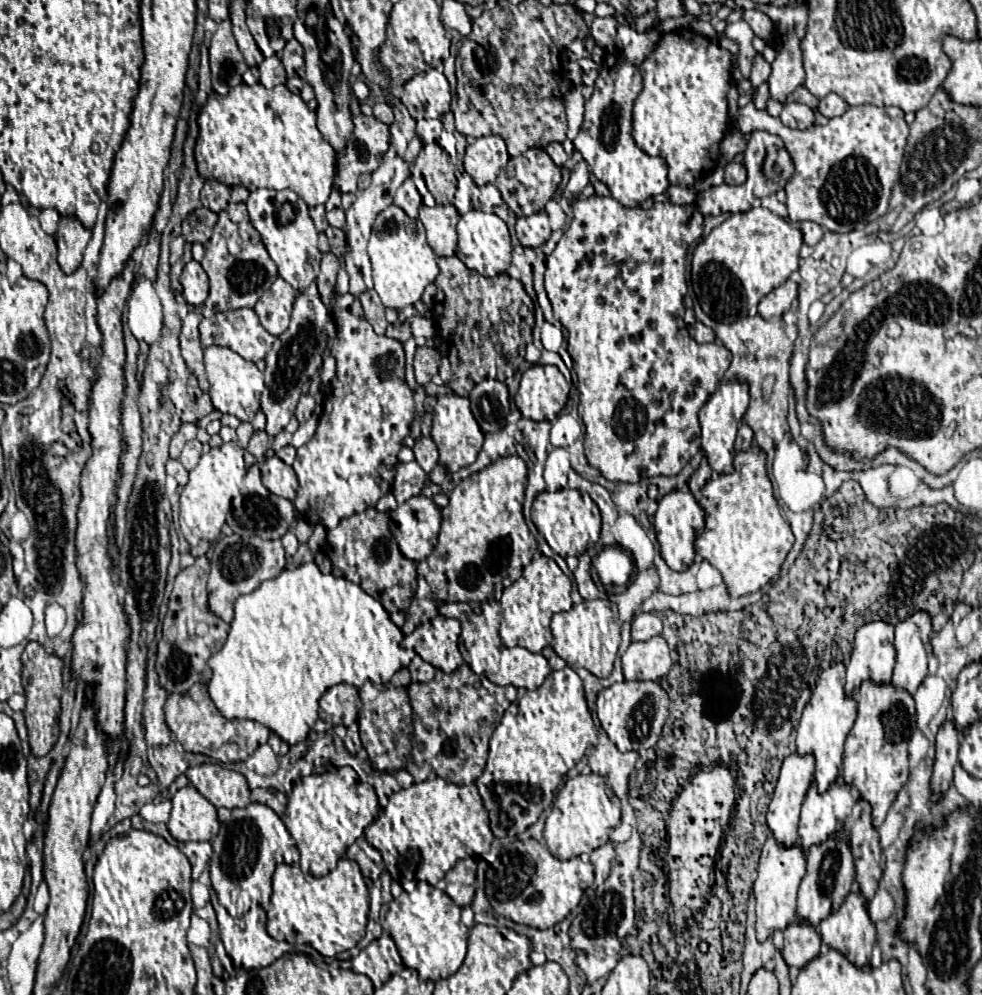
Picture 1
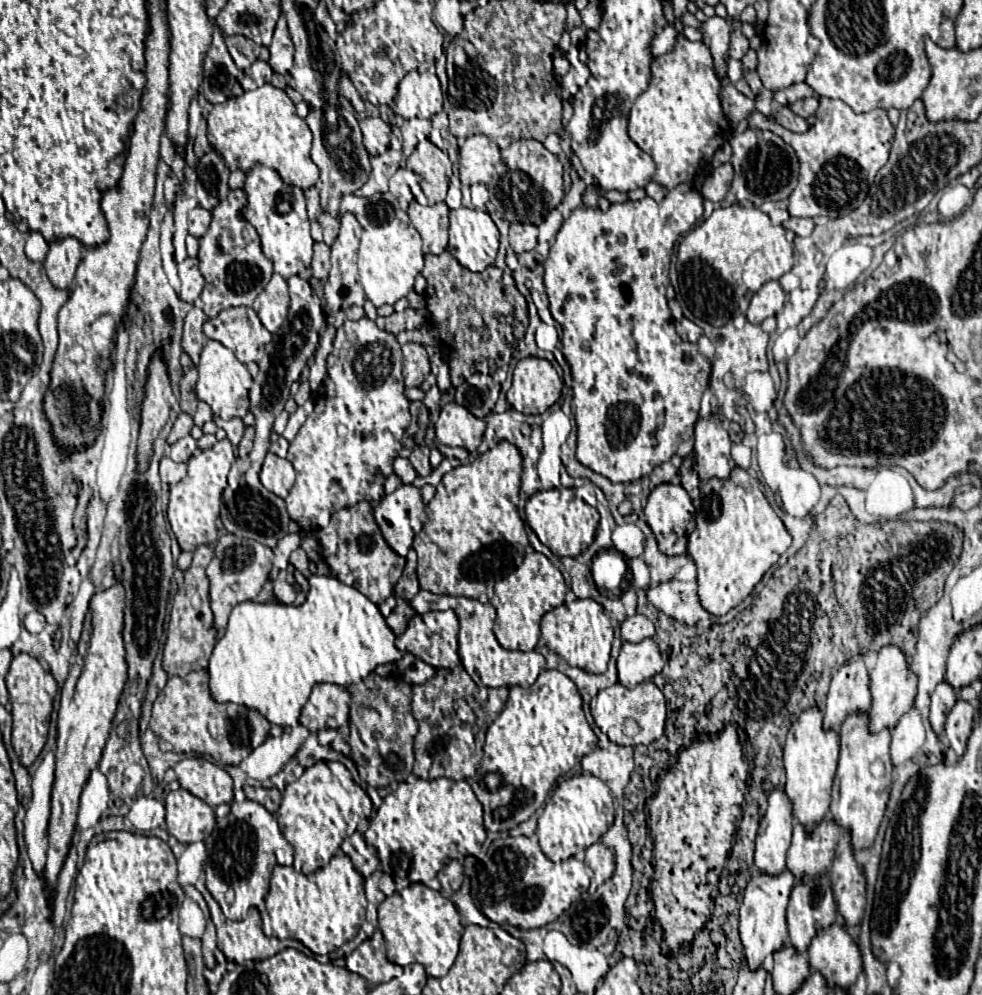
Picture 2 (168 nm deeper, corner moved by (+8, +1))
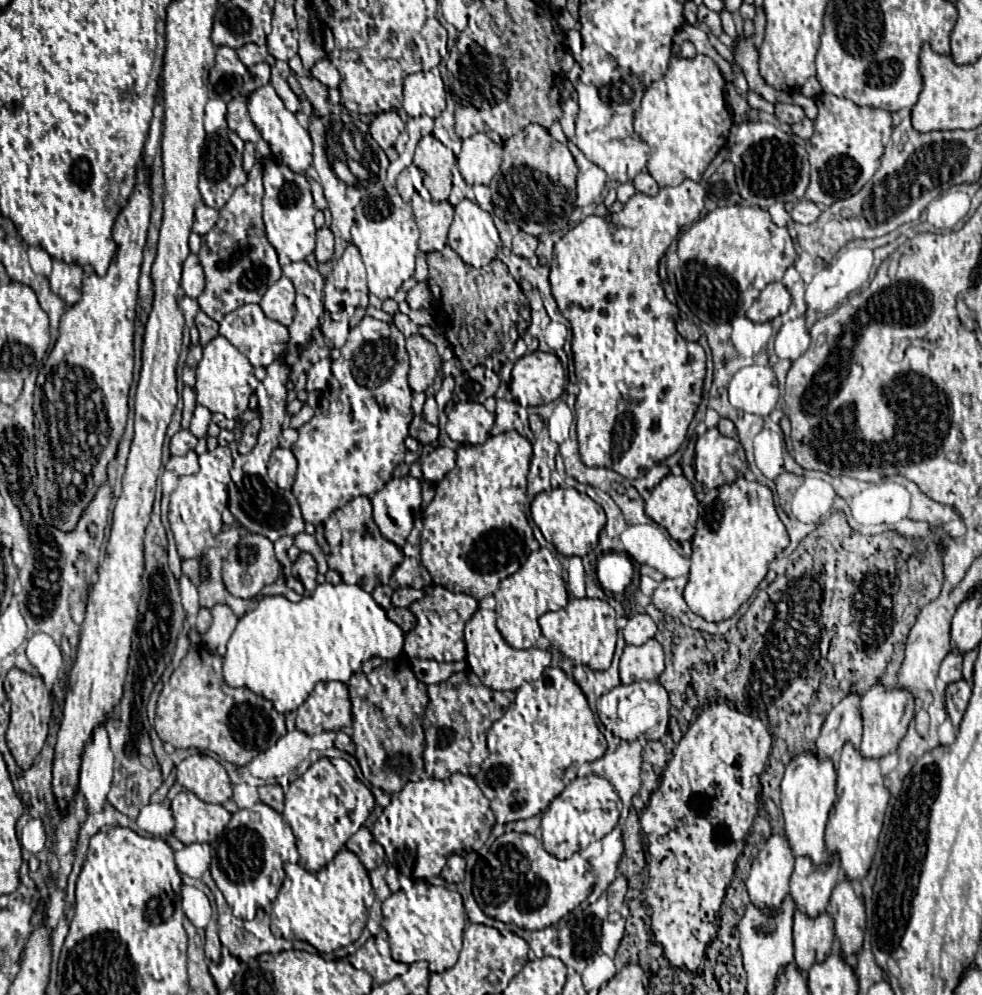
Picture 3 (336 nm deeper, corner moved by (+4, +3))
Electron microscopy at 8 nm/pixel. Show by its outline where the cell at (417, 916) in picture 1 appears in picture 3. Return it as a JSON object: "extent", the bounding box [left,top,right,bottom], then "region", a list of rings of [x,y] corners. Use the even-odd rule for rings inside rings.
{"extent":[382,880,464,972],"region":[[[415,880],[414,892],[398,890],[382,902],[382,928],[388,932],[392,958],[404,964],[426,960],[430,972],[444,972],[458,960],[463,943],[464,906],[462,896],[444,886],[432,886],[423,880]],[[388,920],[388,928],[386,928]]]}

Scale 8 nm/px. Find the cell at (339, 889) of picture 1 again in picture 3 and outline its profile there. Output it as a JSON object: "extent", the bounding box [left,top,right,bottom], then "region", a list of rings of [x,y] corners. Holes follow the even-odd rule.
{"extent":[270,850,375,952],"region":[[[340,850],[338,856],[316,874],[300,864],[284,864],[284,870],[286,880],[273,902],[270,915],[274,936],[303,940],[318,952],[334,952],[360,938],[375,894],[368,872],[354,852]]]}

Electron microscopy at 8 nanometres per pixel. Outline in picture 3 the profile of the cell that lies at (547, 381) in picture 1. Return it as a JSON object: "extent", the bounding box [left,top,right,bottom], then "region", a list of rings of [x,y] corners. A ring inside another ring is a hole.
{"extent":[510,352,566,406],"region":[[[532,352],[522,356],[512,368],[510,394],[520,406],[540,406],[556,400],[566,386],[565,370],[558,356]]]}

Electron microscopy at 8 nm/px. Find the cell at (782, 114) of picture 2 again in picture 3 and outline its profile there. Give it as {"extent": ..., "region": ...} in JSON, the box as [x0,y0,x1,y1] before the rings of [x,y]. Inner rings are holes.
{"extent":[792,118,814,140],"region":[[[804,118],[800,124],[794,124],[794,126],[792,126],[792,132],[794,132],[796,136],[808,140],[808,138],[812,136],[812,132],[814,132],[814,122],[812,122],[810,118]]]}

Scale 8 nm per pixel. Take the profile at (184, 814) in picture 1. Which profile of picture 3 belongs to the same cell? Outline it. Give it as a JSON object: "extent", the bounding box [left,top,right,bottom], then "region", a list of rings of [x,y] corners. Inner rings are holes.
{"extent":[172,792,232,844],"region":[[[192,792],[176,794],[172,800],[172,814],[176,822],[174,836],[182,844],[214,842],[232,816],[224,806],[202,802]]]}

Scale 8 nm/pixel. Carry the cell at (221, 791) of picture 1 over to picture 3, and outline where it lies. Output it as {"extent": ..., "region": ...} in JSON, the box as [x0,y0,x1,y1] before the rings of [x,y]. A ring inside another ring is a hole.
{"extent":[176,754,232,804],"region":[[[194,754],[182,760],[176,768],[176,780],[204,802],[224,804],[232,796],[232,786],[226,770],[218,760],[206,754]]]}

